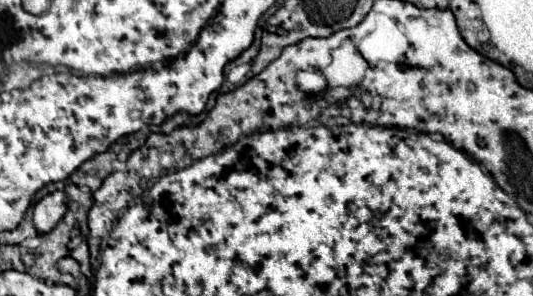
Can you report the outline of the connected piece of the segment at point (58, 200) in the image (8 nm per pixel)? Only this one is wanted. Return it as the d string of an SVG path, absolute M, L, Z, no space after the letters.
M63 191L45 195L33 209L33 225L37 233L49 233L67 211L67 197Z

